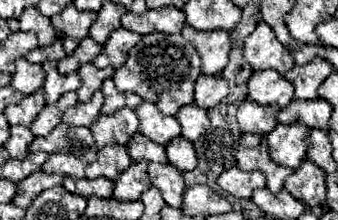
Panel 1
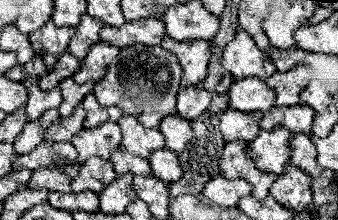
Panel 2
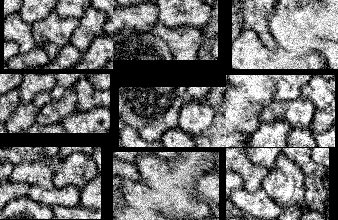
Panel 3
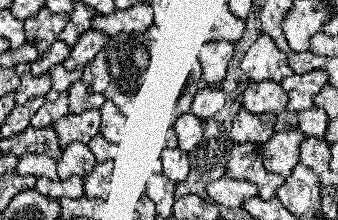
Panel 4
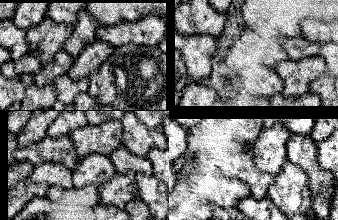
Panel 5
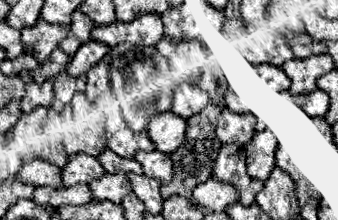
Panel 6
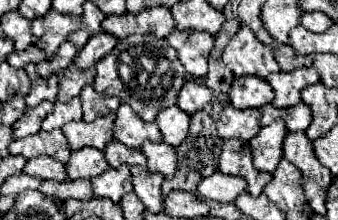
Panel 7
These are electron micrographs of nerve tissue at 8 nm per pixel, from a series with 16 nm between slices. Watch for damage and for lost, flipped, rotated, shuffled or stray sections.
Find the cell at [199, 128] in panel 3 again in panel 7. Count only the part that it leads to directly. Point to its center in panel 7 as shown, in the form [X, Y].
[193, 97]

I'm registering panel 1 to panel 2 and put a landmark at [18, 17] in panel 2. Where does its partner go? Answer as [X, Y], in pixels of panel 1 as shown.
[40, 0]

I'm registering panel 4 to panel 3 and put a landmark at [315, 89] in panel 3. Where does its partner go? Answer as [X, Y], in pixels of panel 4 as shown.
[327, 98]

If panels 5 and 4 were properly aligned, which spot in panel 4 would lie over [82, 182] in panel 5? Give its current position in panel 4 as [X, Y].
[65, 172]

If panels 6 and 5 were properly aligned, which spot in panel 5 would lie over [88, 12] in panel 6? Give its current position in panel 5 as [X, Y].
[93, 11]

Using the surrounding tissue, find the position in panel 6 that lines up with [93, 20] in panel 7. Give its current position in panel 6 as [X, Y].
[82, 28]

